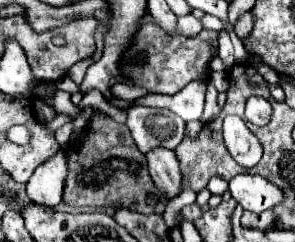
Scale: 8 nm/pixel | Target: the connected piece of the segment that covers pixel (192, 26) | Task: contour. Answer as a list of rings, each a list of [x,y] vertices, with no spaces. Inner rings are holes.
[[[182,16],[182,18],[178,18],[178,30],[176,32],[186,36],[186,38],[192,38],[192,36],[198,36],[202,28],[204,28],[202,22],[196,20],[194,16]]]

